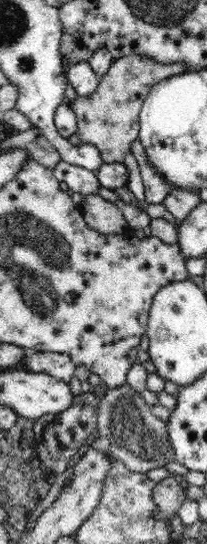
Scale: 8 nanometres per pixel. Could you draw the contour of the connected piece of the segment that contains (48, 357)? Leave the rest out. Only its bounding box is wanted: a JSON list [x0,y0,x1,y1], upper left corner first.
[25,352,77,384]

